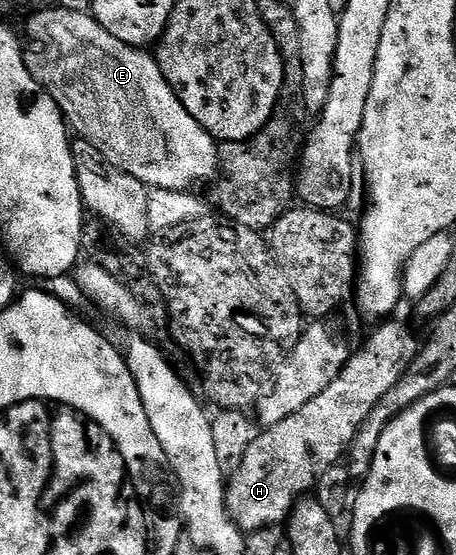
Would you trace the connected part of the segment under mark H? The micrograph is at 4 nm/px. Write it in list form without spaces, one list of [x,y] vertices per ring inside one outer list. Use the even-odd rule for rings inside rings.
[[[384,320],[380,329],[372,331],[371,338],[356,353],[354,350],[348,356],[347,364],[337,379],[333,379],[333,383],[329,383],[329,387],[325,387],[317,399],[305,403],[301,411],[293,411],[289,419],[281,419],[281,423],[268,425],[256,432],[253,443],[249,443],[249,451],[245,451],[241,459],[241,467],[237,467],[237,471],[230,474],[226,482],[227,510],[233,524],[244,534],[270,525],[283,525],[290,518],[297,502],[306,494],[303,492],[306,489],[314,490],[323,472],[344,460],[347,450],[351,448],[351,441],[357,435],[361,423],[365,423],[369,411],[373,411],[373,407],[381,403],[385,391],[389,391],[389,387],[393,387],[401,375],[405,375],[409,363],[413,363],[419,354],[421,341],[415,338],[415,333],[409,326],[395,320]]]

